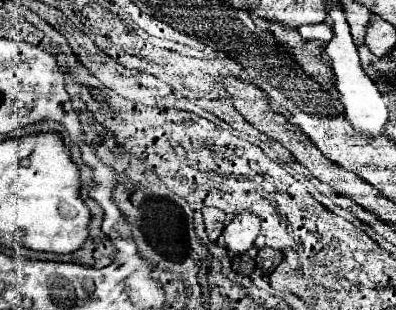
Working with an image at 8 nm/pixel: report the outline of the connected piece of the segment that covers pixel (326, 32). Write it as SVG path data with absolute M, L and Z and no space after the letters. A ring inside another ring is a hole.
M316 24L316 26L302 26L298 28L298 32L302 34L302 38L316 38L316 40L324 40L330 42L334 38L334 32L328 24Z

